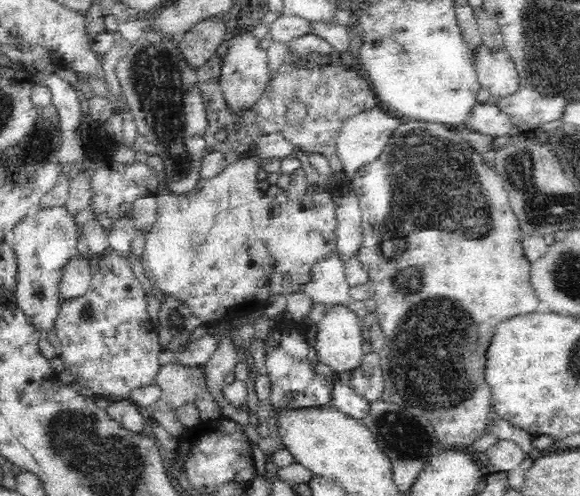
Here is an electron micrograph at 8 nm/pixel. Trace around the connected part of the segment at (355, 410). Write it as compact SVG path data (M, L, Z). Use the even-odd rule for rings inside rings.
M339 379L339 382L334 384L333 400L331 400L333 409L361 421L371 414L371 403L359 396L347 379Z

